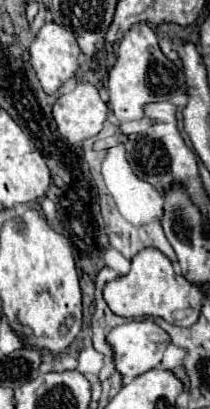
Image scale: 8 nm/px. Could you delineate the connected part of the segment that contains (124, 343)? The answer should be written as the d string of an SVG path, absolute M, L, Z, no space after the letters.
M131 321L115 327L107 335L113 349L115 369L123 377L139 377L159 367L169 345L169 335L153 321Z

